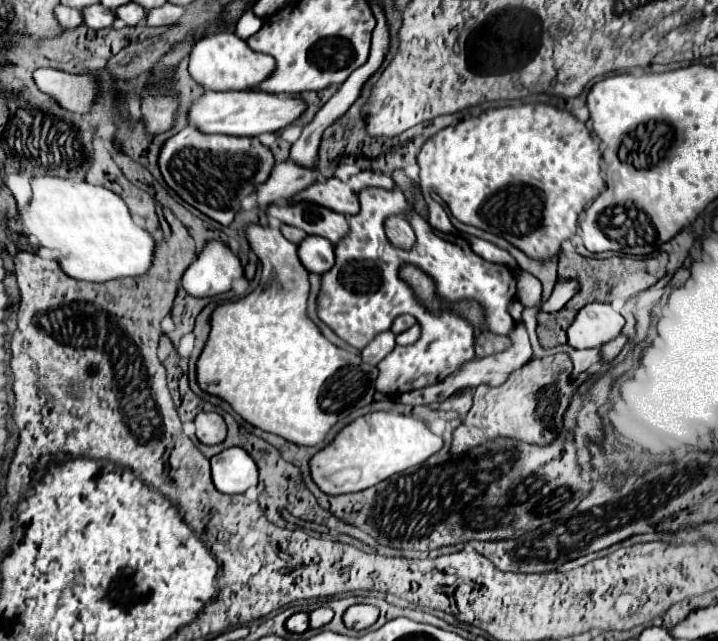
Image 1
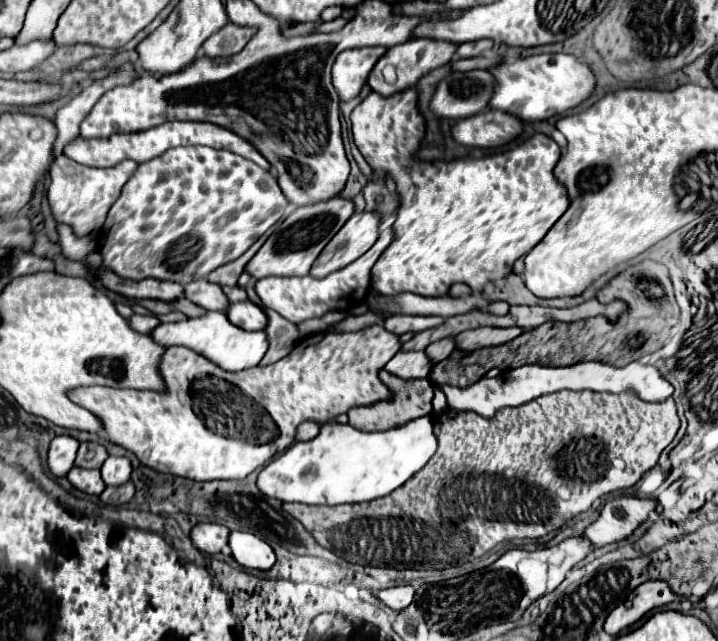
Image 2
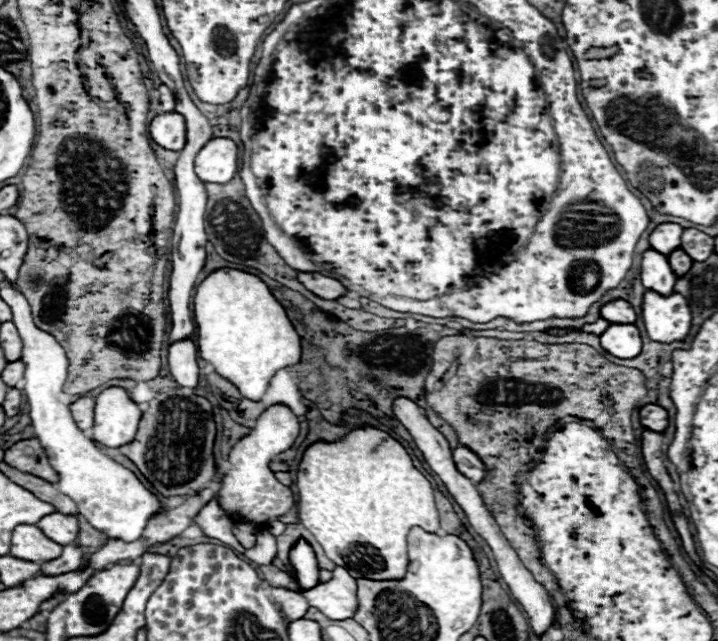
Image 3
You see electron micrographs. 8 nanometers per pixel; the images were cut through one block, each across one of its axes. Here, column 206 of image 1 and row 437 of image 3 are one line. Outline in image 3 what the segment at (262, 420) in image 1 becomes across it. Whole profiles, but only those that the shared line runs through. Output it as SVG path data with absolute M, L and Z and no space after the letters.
M354 426L346 436L334 442L314 442L306 448L298 474L298 518L322 544L326 556L344 566L354 578L370 580L394 580L404 578L408 568L406 538L412 526L420 526L428 532L438 532L438 510L434 502L432 484L412 464L406 448L390 434L374 426Z

